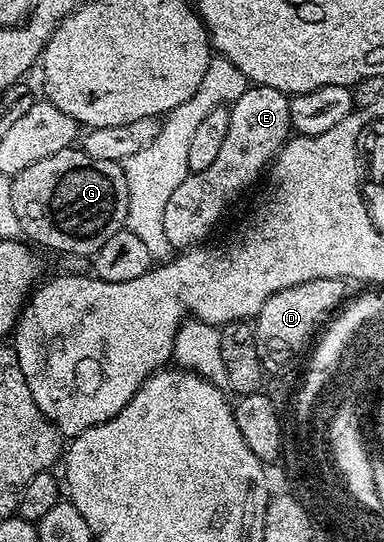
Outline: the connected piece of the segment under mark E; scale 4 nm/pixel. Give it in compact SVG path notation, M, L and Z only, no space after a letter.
M251 85L239 99L229 105L229 110L229 129L213 163L205 170L190 172L187 178L178 184L169 198L169 203L166 204L164 231L172 250L182 251L202 246L206 242L203 240L214 231L215 224L222 219L227 205L233 204L259 176L259 180L264 176L265 170L292 136L288 94L273 91L273 87Z

